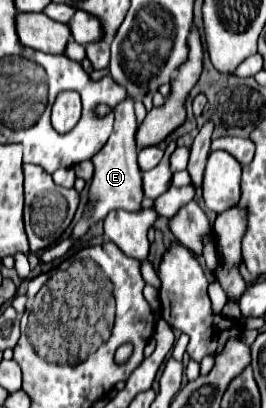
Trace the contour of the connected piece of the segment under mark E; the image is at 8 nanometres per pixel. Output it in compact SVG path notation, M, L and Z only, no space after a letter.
M129 97L117 107L115 117L117 117L117 121L115 121L115 129L113 129L109 141L105 143L101 153L97 153L93 157L95 175L93 175L91 185L89 185L89 201L87 201L83 219L75 225L75 229L73 229L69 238L61 240L43 252L41 259L45 263L63 257L72 247L74 241L81 238L81 235L89 229L89 225L101 221L109 211L113 211L113 209L125 209L125 211L141 209L143 189L141 189L141 169L137 165L137 145L135 145L137 119L135 119L135 113L133 113L133 101L129 101Z

